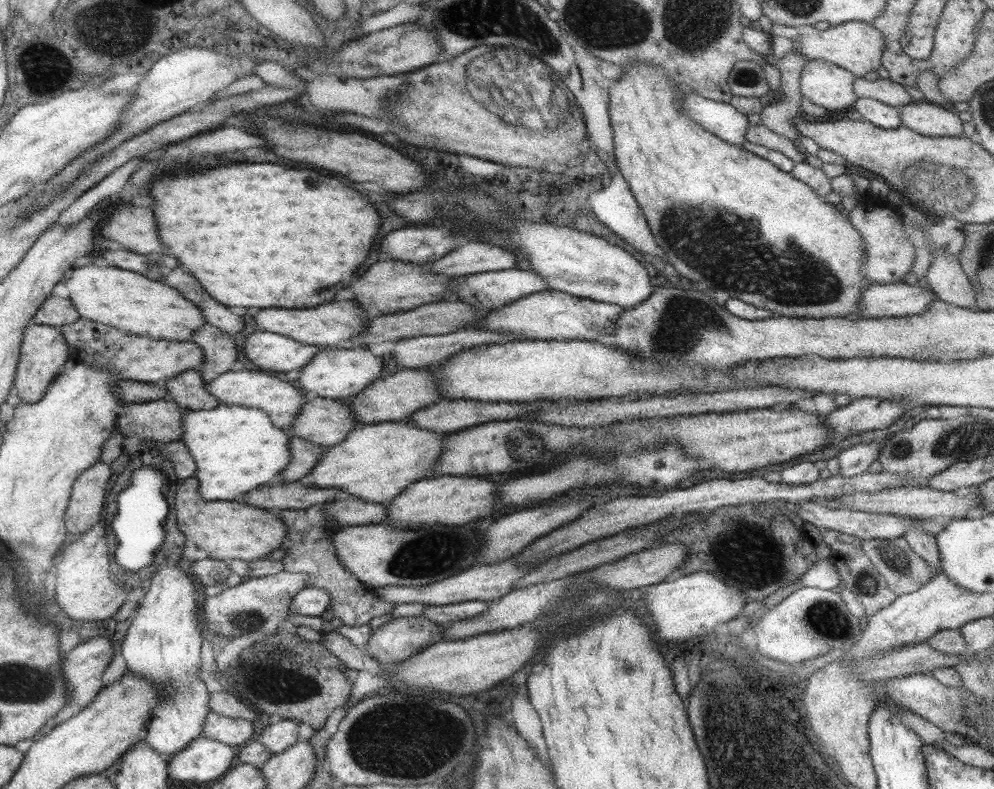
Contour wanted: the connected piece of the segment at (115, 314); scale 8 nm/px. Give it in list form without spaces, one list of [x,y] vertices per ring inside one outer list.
[[[86,264],[73,267],[63,284],[69,292],[68,299],[81,318],[129,334],[183,342],[189,341],[193,330],[203,324],[201,312],[183,296],[179,296],[177,290],[171,290],[169,286],[163,286],[129,270]]]

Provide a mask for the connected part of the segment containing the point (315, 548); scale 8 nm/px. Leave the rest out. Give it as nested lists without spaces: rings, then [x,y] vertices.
[[[314,504],[304,509],[274,511],[276,517],[285,525],[285,536],[280,548],[284,550],[281,558],[282,570],[285,572],[300,572],[306,576],[305,588],[322,588],[329,595],[328,609],[334,618],[339,618],[347,627],[367,625],[371,618],[389,613],[395,606],[377,598],[372,590],[359,582],[334,555],[332,534],[341,528],[334,522],[328,522],[322,514],[322,504]]]

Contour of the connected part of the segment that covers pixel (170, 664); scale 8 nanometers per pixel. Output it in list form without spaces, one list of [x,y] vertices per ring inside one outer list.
[[[176,562],[163,564],[151,578],[149,588],[133,612],[133,620],[121,642],[120,652],[129,674],[145,677],[157,685],[165,685],[162,701],[158,702],[151,713],[144,737],[151,750],[164,758],[175,756],[201,735],[204,716],[210,711],[209,695],[199,678],[199,650],[204,632],[197,626],[197,586],[193,577],[181,570]]]

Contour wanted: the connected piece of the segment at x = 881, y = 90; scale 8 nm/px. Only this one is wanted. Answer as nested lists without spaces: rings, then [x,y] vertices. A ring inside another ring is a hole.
[[[855,76],[852,87],[856,98],[872,98],[895,108],[915,102],[903,85],[897,84],[889,78],[878,78],[875,81],[867,81],[861,76]]]

